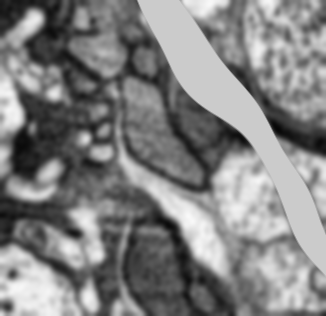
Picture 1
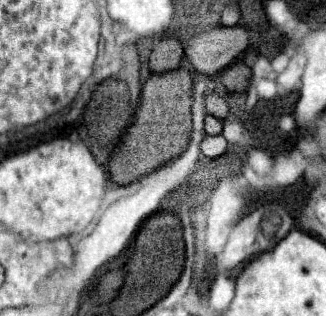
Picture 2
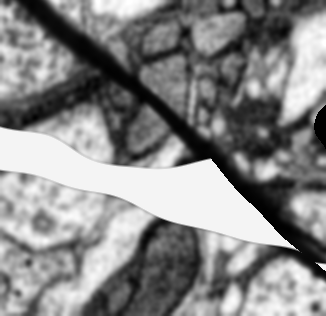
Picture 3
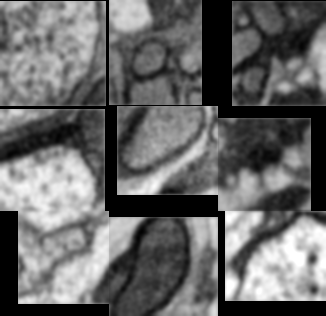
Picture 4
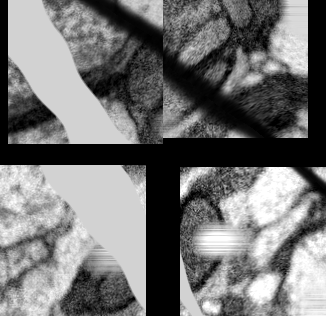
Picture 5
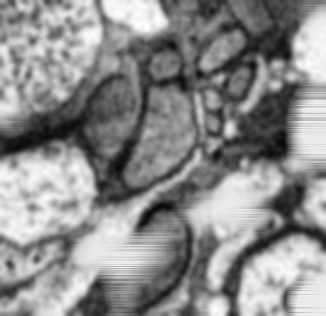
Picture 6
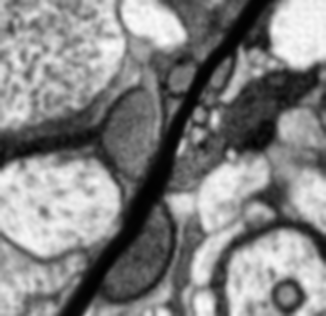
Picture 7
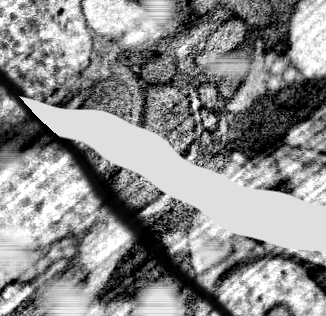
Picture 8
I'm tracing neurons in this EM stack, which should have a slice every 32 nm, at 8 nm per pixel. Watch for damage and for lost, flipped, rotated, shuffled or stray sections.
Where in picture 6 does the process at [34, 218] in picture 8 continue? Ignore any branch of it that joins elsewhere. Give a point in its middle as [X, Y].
[29, 196]

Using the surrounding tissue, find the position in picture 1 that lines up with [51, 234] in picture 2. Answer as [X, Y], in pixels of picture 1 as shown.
[262, 240]

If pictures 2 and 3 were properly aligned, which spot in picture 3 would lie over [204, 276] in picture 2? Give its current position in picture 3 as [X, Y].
[216, 279]

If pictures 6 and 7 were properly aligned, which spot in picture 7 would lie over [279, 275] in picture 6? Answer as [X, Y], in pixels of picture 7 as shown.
[269, 269]

